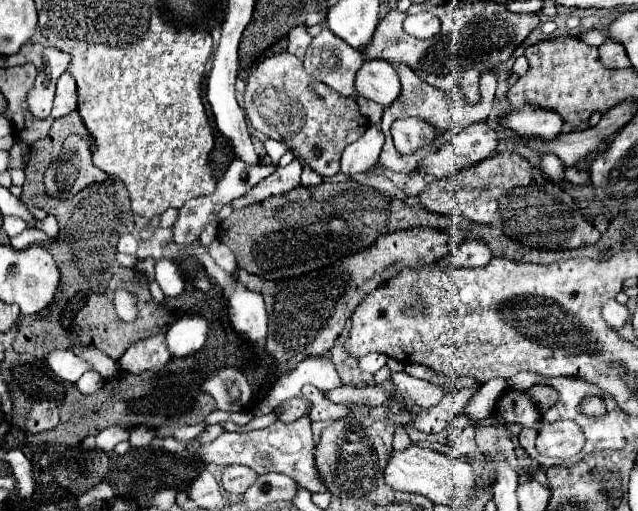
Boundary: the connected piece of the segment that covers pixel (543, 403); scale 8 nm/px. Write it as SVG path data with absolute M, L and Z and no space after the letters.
M534 385L534 387L528 389L528 393L538 401L538 407L540 407L542 413L546 409L550 409L554 405L554 401L558 401L558 393L550 385Z

